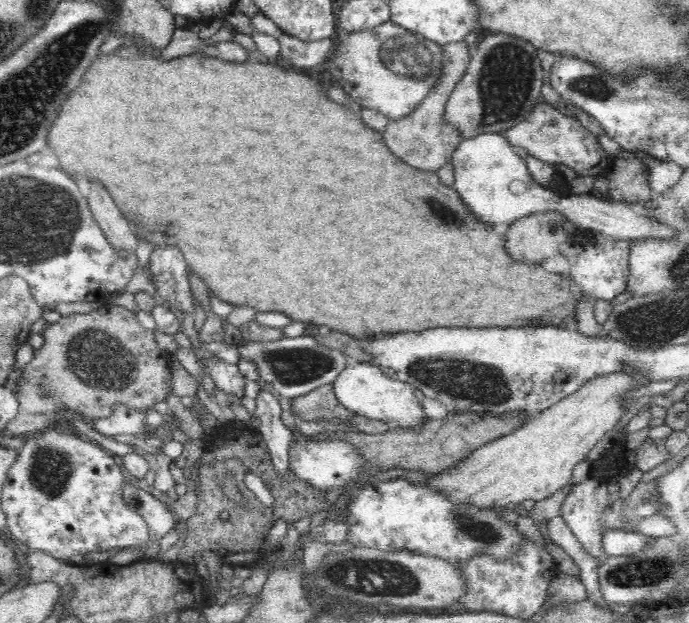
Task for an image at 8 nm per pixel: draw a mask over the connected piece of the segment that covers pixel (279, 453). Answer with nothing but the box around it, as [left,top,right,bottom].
[254,389,291,478]

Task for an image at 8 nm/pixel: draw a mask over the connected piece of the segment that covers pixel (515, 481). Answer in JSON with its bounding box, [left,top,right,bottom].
[430,374,642,509]

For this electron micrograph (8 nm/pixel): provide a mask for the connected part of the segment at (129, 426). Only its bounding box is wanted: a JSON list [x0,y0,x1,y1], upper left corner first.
[85,405,147,437]

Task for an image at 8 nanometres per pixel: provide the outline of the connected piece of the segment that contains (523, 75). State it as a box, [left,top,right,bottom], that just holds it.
[441,32,544,141]

